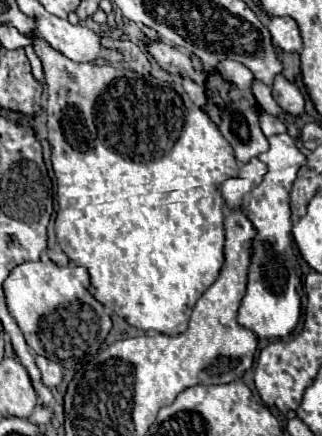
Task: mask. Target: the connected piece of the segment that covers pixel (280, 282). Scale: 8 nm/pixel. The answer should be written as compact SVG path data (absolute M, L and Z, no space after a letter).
M275 134L269 138L269 150L259 154L259 160L267 164L267 174L263 176L263 182L251 192L247 202L247 216L251 218L253 226L257 228L257 236L253 238L253 256L249 266L249 282L247 282L247 294L239 308L239 324L253 330L261 338L285 338L297 326L301 316L301 298L303 298L303 284L301 284L301 266L293 254L291 244L291 210L289 210L289 192L297 178L299 168L305 164L305 154L297 148L295 140L289 134Z

